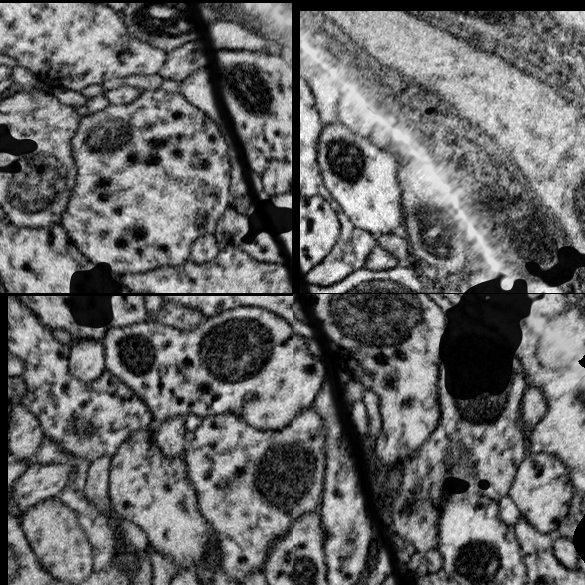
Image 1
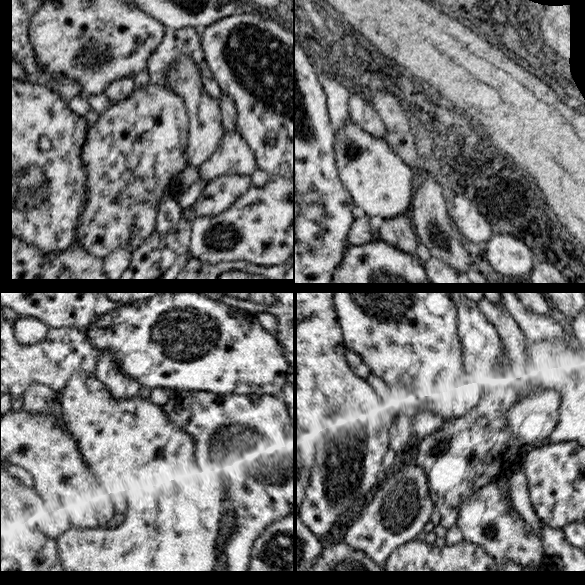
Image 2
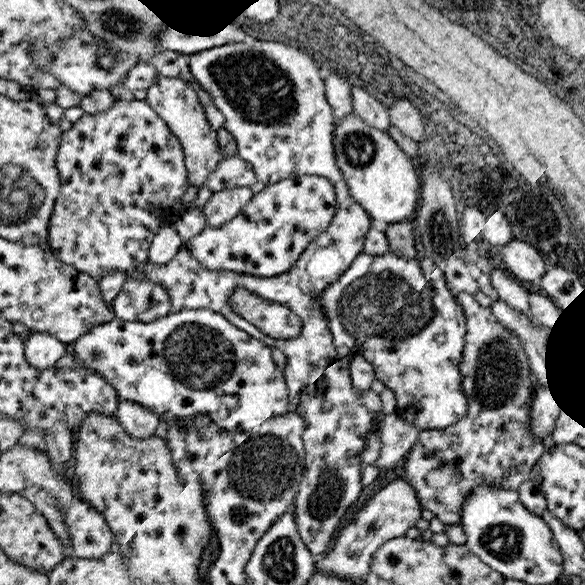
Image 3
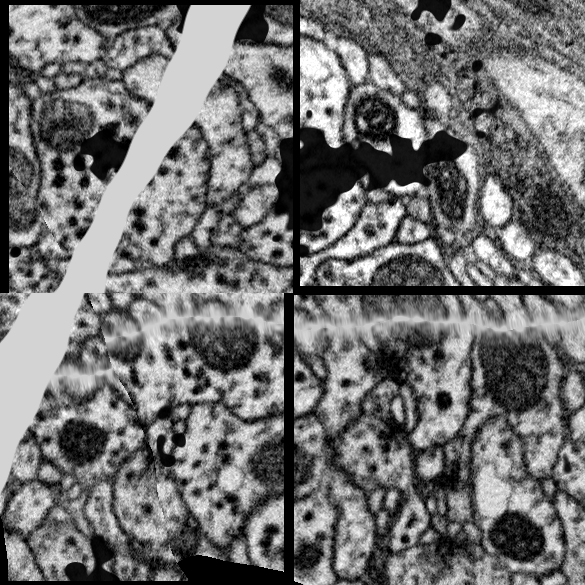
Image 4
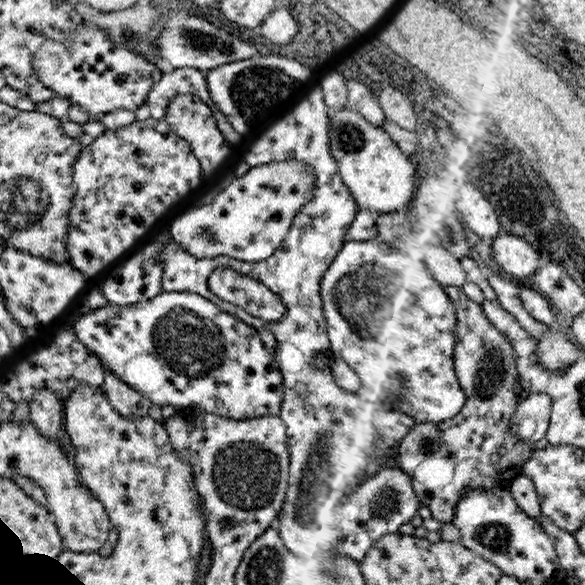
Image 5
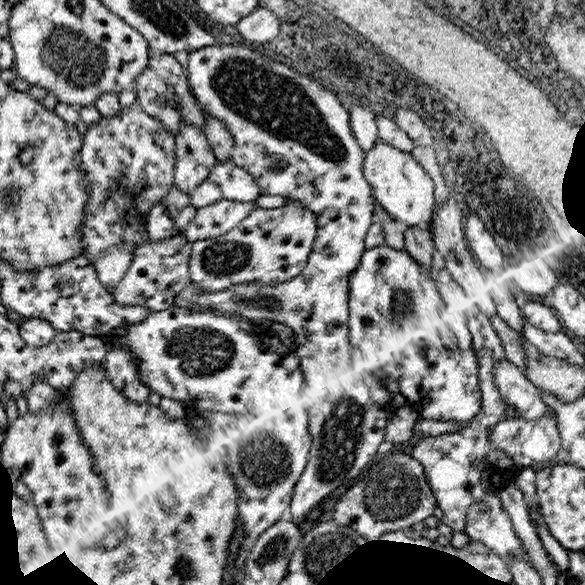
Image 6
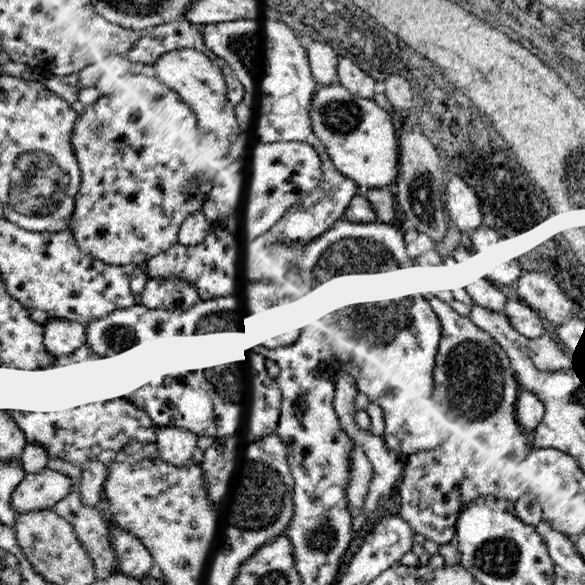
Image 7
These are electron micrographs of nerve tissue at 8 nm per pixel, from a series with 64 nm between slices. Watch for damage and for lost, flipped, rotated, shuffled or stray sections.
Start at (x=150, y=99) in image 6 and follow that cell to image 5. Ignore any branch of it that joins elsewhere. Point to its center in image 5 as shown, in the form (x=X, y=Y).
(x=181, y=82)

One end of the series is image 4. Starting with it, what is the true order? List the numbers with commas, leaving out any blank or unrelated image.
4, 1, 7, 3, 5, 2, 6

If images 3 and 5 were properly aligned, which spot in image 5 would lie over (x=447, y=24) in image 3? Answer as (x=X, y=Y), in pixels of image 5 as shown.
(x=439, y=12)

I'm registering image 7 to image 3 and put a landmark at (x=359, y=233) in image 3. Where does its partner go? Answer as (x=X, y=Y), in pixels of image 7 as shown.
(x=339, y=198)

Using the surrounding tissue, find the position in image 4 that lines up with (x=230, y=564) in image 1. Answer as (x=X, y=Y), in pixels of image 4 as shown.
(x=214, y=550)

